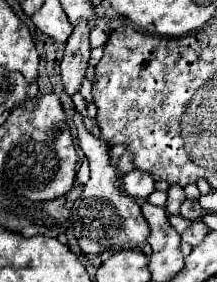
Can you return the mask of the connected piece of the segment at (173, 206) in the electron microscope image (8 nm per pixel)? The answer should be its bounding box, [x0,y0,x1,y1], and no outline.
[165,185,185,215]

